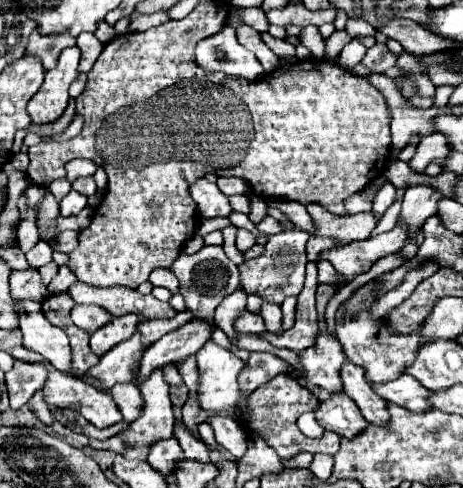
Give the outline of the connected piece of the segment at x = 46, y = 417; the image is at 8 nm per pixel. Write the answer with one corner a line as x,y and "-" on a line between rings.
38,391
38,393
36,393
36,403
28,403
28,405
34,409
36,417
38,417
44,425
52,425
52,423
54,423
54,417
52,417
52,413
48,411
48,407
46,407
46,403
44,403
42,391

